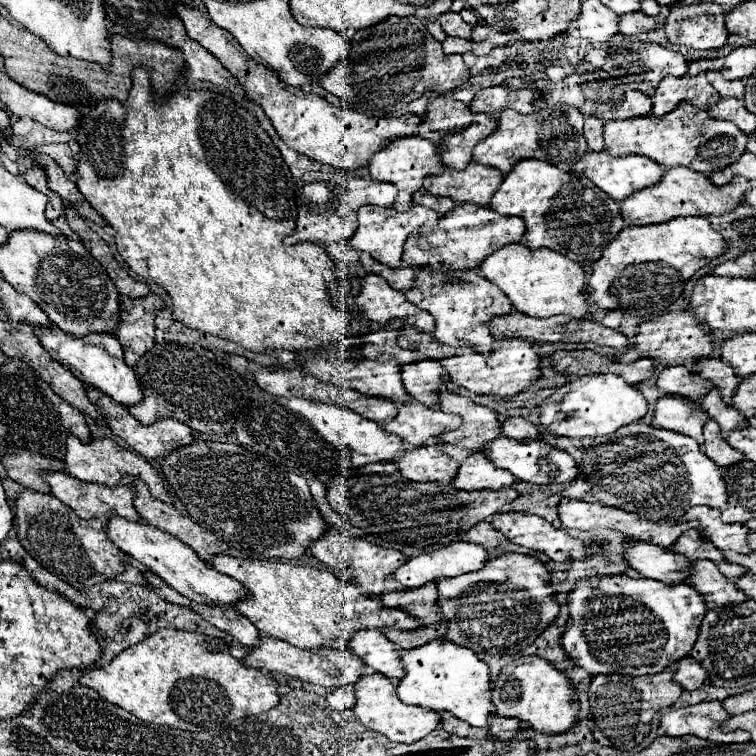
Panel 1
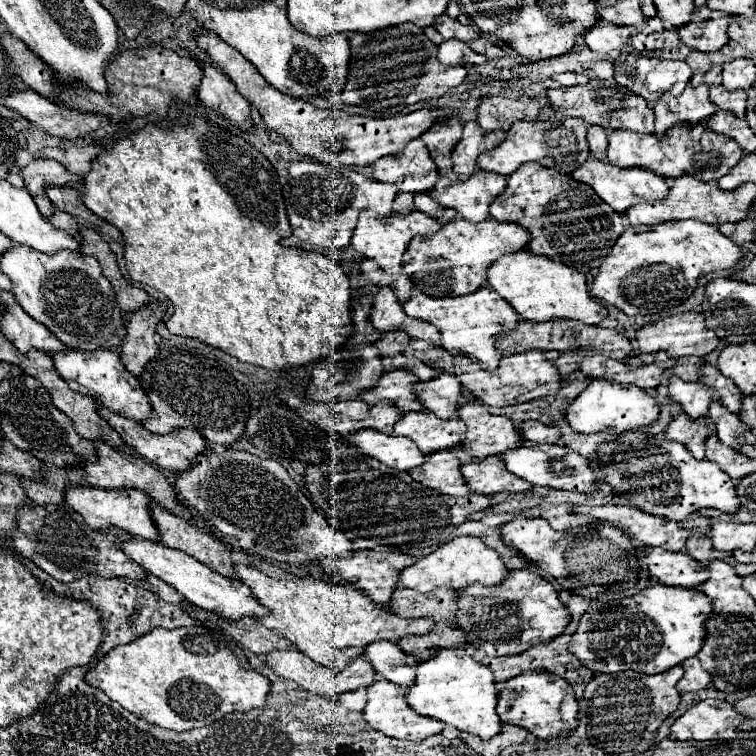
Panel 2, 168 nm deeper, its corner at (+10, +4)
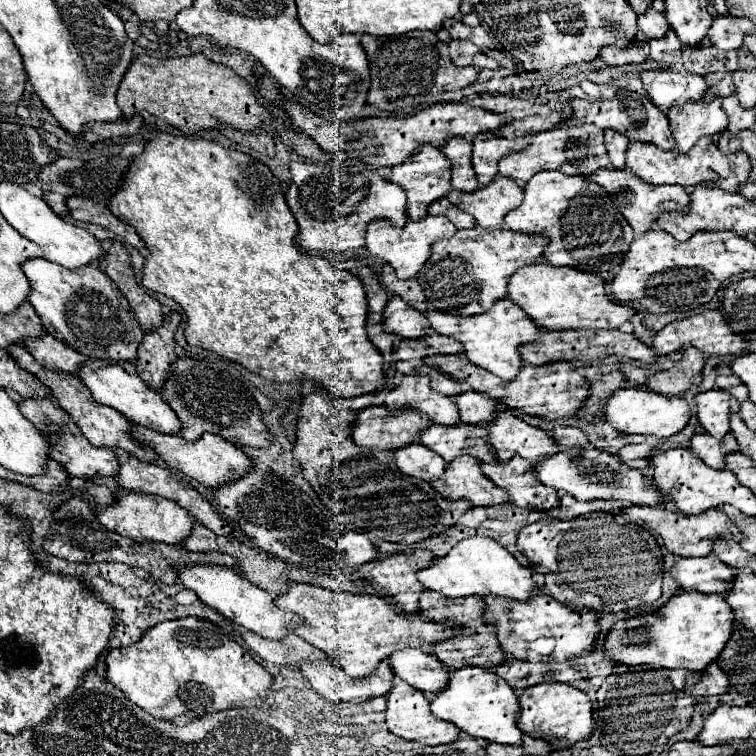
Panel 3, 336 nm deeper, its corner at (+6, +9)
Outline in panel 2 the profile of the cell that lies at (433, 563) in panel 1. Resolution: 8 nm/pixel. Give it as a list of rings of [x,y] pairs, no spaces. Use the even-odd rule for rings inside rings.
[[[461,536],[455,538],[443,546],[439,546],[433,554],[421,558],[417,564],[405,568],[401,572],[401,586],[403,588],[413,588],[417,592],[431,592],[435,588],[451,588],[451,590],[461,590],[469,584],[483,584],[483,586],[493,586],[501,584],[509,574],[509,568],[505,566],[503,558],[493,550],[487,548],[481,538],[473,536]]]

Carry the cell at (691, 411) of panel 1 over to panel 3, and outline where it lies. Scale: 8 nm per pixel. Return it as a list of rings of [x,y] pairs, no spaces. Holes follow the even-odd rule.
[[[731,431],[725,435],[725,439],[715,439],[709,433],[695,433],[689,443],[691,443],[689,449],[695,455],[699,455],[713,469],[723,469],[725,467],[725,455],[729,451],[739,451],[737,441],[735,441]]]

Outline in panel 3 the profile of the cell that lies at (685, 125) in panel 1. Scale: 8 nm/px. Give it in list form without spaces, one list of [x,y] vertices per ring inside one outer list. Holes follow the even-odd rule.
[[[701,137],[691,151],[677,153],[677,151],[661,151],[653,143],[641,143],[641,141],[629,141],[627,153],[625,153],[627,169],[645,179],[647,183],[675,183],[683,187],[695,187],[699,183],[709,183],[715,187],[723,187],[723,191],[737,191],[737,185],[743,183],[749,177],[751,171],[751,159],[743,151],[735,153],[723,153],[711,137]]]

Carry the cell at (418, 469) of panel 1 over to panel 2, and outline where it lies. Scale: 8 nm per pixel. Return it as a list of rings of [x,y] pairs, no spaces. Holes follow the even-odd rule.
[[[441,450],[425,458],[427,462],[423,466],[411,470],[413,480],[449,496],[469,496],[473,492],[465,484],[461,476],[461,462],[453,452]]]

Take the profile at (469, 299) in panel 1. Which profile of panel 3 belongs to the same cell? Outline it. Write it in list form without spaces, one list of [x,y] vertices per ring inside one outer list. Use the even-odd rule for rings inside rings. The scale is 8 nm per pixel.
[[[509,297],[495,301],[491,309],[481,315],[457,315],[453,311],[425,311],[423,315],[429,321],[431,329],[457,339],[463,345],[463,355],[471,363],[491,371],[503,381],[513,379],[513,375],[517,375],[517,367],[521,367],[523,363],[517,347],[521,343],[537,339],[537,335],[541,333],[537,325],[529,319],[529,315],[525,315],[525,311],[521,311],[521,307],[517,307]]]

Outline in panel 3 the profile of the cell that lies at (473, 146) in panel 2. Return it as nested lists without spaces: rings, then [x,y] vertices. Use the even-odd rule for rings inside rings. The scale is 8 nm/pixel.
[[[479,133],[473,141],[473,157],[471,157],[479,185],[487,185],[497,175],[497,163],[503,155],[511,151],[521,151],[525,143],[529,143],[527,137],[505,139],[495,133]]]

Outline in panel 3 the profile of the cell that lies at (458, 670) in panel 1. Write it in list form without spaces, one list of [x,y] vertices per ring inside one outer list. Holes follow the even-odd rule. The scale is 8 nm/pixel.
[[[463,665],[449,673],[449,683],[445,689],[433,695],[431,713],[439,719],[455,723],[459,729],[467,731],[471,737],[481,737],[493,743],[521,745],[521,729],[515,723],[515,713],[519,711],[519,701],[515,691],[505,679],[501,679],[491,669]]]

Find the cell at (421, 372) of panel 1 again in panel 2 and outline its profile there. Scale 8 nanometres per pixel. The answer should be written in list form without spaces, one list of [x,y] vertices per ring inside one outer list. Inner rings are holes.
[[[441,372],[439,378],[429,382],[419,382],[415,388],[417,388],[417,396],[421,398],[423,406],[429,412],[441,416],[443,420],[457,416],[455,412],[463,402],[463,386],[457,380],[457,376]]]

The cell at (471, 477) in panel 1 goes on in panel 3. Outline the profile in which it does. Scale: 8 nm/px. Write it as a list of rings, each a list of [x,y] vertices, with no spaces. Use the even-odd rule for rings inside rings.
[[[513,457],[505,463],[489,465],[485,475],[509,493],[509,501],[529,509],[551,509],[559,505],[557,491],[533,479],[533,469],[527,459]]]

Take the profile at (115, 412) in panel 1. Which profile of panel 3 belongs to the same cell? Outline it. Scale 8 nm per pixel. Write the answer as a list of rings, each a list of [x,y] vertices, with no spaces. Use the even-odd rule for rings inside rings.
[[[131,425],[131,435],[139,443],[151,447],[157,453],[157,457],[161,457],[171,469],[177,469],[177,471],[189,475],[191,479],[197,479],[199,483],[203,483],[209,489],[215,489],[229,479],[239,479],[243,475],[243,471],[249,471],[249,467],[251,467],[249,457],[239,447],[235,447],[227,439],[219,439],[219,435],[213,435],[213,433],[205,433],[197,441],[187,441],[179,435],[165,435],[165,433],[153,431],[149,427]]]

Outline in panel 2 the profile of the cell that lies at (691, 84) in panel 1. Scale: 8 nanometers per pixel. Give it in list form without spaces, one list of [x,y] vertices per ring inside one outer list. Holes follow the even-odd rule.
[[[689,84],[679,98],[667,92],[655,104],[655,134],[667,136],[669,128],[675,128],[677,124],[703,124],[717,110],[719,108],[709,100],[709,86],[705,84],[697,88]]]

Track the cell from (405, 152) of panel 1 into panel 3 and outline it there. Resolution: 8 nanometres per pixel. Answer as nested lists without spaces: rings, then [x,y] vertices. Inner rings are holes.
[[[423,143],[417,147],[417,151],[409,157],[409,161],[391,167],[391,181],[401,185],[407,191],[407,217],[411,221],[417,221],[427,215],[427,207],[445,197],[451,189],[451,163],[449,159],[433,145]]]

